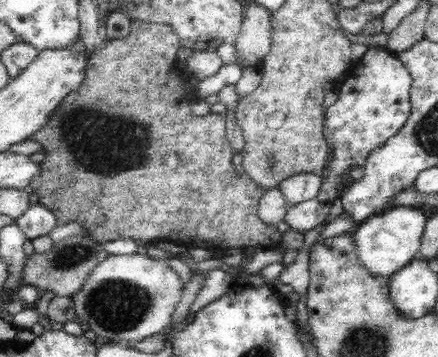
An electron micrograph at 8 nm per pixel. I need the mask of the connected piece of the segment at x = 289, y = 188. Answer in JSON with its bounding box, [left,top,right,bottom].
[277,173,321,205]

